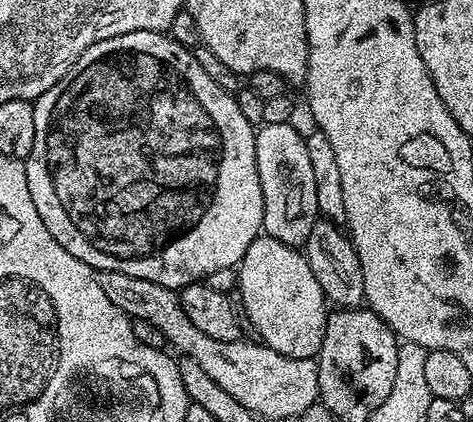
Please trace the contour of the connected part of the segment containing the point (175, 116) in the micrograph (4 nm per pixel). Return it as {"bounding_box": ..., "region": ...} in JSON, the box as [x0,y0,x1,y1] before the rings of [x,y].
{"bounding_box":[25,31,264,291],"region":[[[132,31],[128,35],[116,35],[100,43],[92,43],[80,59],[44,95],[33,102],[36,115],[36,143],[32,143],[30,156],[25,158],[28,191],[44,227],[52,231],[52,239],[68,250],[76,259],[95,271],[107,269],[132,275],[136,279],[148,279],[164,287],[181,291],[186,285],[201,282],[212,271],[235,268],[248,251],[250,244],[263,232],[264,194],[260,175],[257,174],[255,126],[244,119],[235,94],[212,81],[211,76],[200,67],[193,52],[187,46],[166,33],[156,31]]]}

